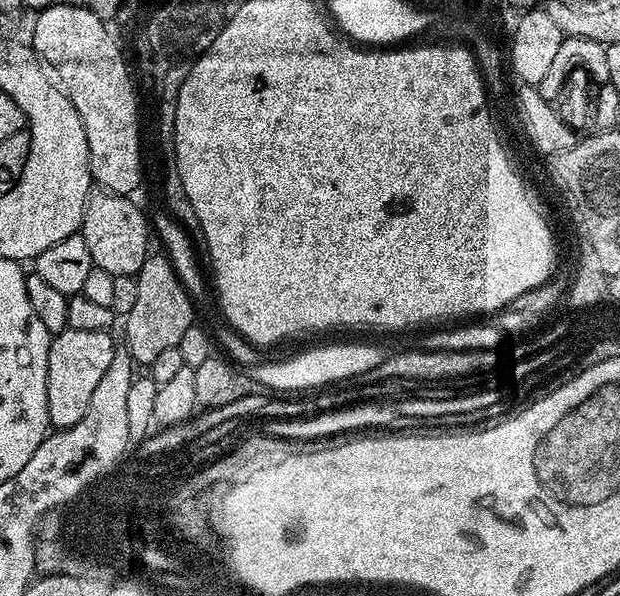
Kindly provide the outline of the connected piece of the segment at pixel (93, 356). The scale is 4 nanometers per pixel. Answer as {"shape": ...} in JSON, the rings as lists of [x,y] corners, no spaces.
{"shape":[[[65,329],[54,335],[49,348],[49,376],[47,377],[47,407],[49,423],[52,427],[62,428],[77,424],[89,408],[89,400],[97,389],[101,376],[113,362],[117,343],[111,339],[108,331],[77,332]]]}

